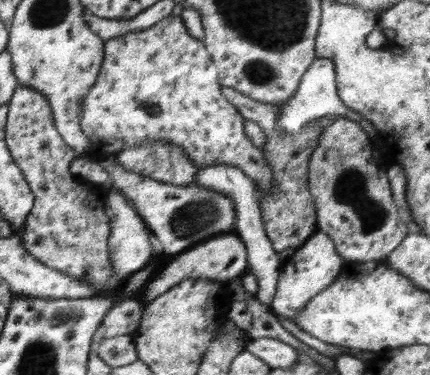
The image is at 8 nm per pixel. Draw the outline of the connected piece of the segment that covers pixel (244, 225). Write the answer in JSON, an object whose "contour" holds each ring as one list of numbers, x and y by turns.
{"contour":[[205,164,202,168,197,169,195,182,231,198,236,213,235,231,238,237,244,241,247,248,247,264,251,268,251,273,257,278,258,290,256,296,262,299,263,304,270,306,276,294,281,258,279,257,279,252,274,250,271,240,265,233,261,217,261,204,257,198,255,182,249,179,234,164]]}

